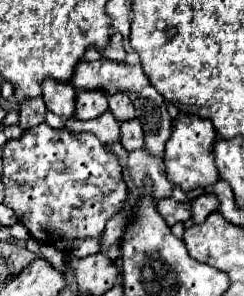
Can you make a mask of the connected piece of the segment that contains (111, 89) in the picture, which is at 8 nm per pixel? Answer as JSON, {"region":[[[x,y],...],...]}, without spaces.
{"region":[[[98,59],[98,61],[78,61],[74,67],[74,75],[70,79],[70,83],[74,85],[74,89],[78,91],[104,91],[106,95],[112,93],[130,93],[130,99],[136,107],[138,113],[138,121],[144,127],[144,143],[146,143],[146,151],[152,155],[162,155],[164,153],[164,143],[170,137],[170,127],[172,127],[172,119],[166,111],[166,103],[164,97],[152,87],[152,83],[148,81],[144,69],[140,65],[128,65],[128,63],[116,63],[116,61],[108,61],[108,59]]]}

